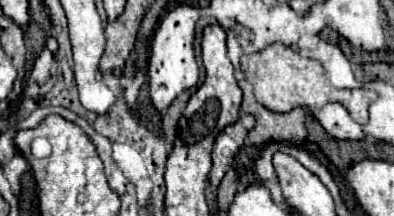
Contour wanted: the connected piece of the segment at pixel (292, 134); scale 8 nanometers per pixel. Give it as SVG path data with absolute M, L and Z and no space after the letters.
M238 79L244 101L242 111L256 117L256 127L248 133L248 143L262 145L268 141L288 141L288 143L300 143L306 139L308 131L304 125L304 113L300 107L292 109L290 113L274 113L262 107L252 93L252 87L246 79Z

